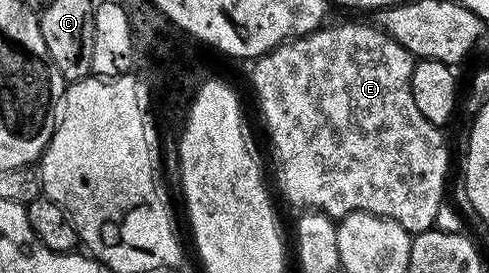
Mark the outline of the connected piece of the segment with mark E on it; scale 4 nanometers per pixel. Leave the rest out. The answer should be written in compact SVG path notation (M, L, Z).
M342 21L339 25L323 24L321 29L317 29L314 33L309 33L306 37L295 37L292 41L286 41L282 45L278 45L271 53L265 53L253 62L254 70L250 73L250 81L254 84L254 93L258 96L258 105L262 108L262 117L266 120L266 129L270 132L270 141L274 144L274 149L278 152L278 165L282 168L282 185L286 188L286 197L294 205L303 205L301 208L306 211L321 211L327 213L329 217L341 219L347 217L349 213L371 213L377 217L387 217L396 223L400 223L400 227L404 227L412 235L424 232L427 229L435 228L438 212L444 207L442 196L446 193L446 172L450 169L450 153L446 150L446 141L442 138L443 130L432 124L424 115L420 115L420 107L416 107L416 99L412 95L412 71L416 64L416 58L396 41L394 37L389 37L383 29L379 29L377 24L370 23L365 25L362 21Z

